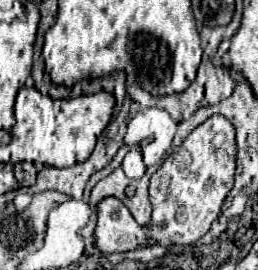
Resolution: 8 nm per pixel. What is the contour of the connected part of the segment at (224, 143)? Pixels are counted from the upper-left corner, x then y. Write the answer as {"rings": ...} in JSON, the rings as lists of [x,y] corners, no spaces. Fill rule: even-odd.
{"rings":[[[210,116],[172,152],[162,168],[150,178],[152,218],[146,226],[136,226],[132,214],[118,198],[104,198],[96,206],[98,220],[94,228],[94,246],[104,254],[128,252],[152,244],[186,246],[204,236],[216,220],[224,198],[232,190],[236,172],[234,128],[224,116]]]}

